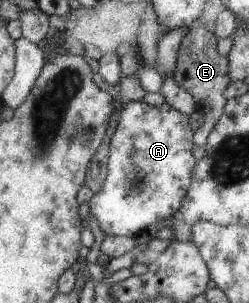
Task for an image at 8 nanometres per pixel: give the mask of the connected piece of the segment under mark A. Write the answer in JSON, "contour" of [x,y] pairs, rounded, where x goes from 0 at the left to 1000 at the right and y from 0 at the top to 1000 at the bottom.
{"contour":[[[574,333],[494,343],[434,465],[430,581],[406,620],[357,653],[365,713],[390,752],[430,776],[542,785],[727,680],[759,614],[775,525],[759,383],[663,337],[606,350]]]}

